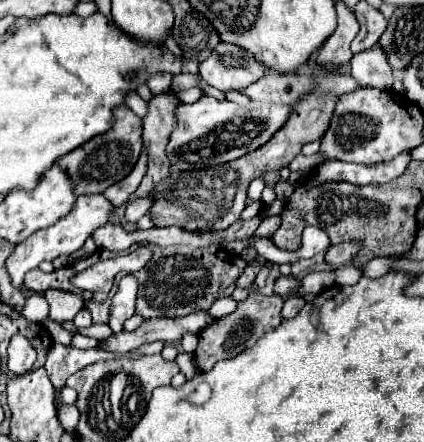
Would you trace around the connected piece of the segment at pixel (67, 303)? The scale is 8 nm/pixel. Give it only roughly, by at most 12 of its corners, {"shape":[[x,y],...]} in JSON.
{"shape":[[49,289],[49,319],[57,323],[73,321],[85,307],[81,295]]}

